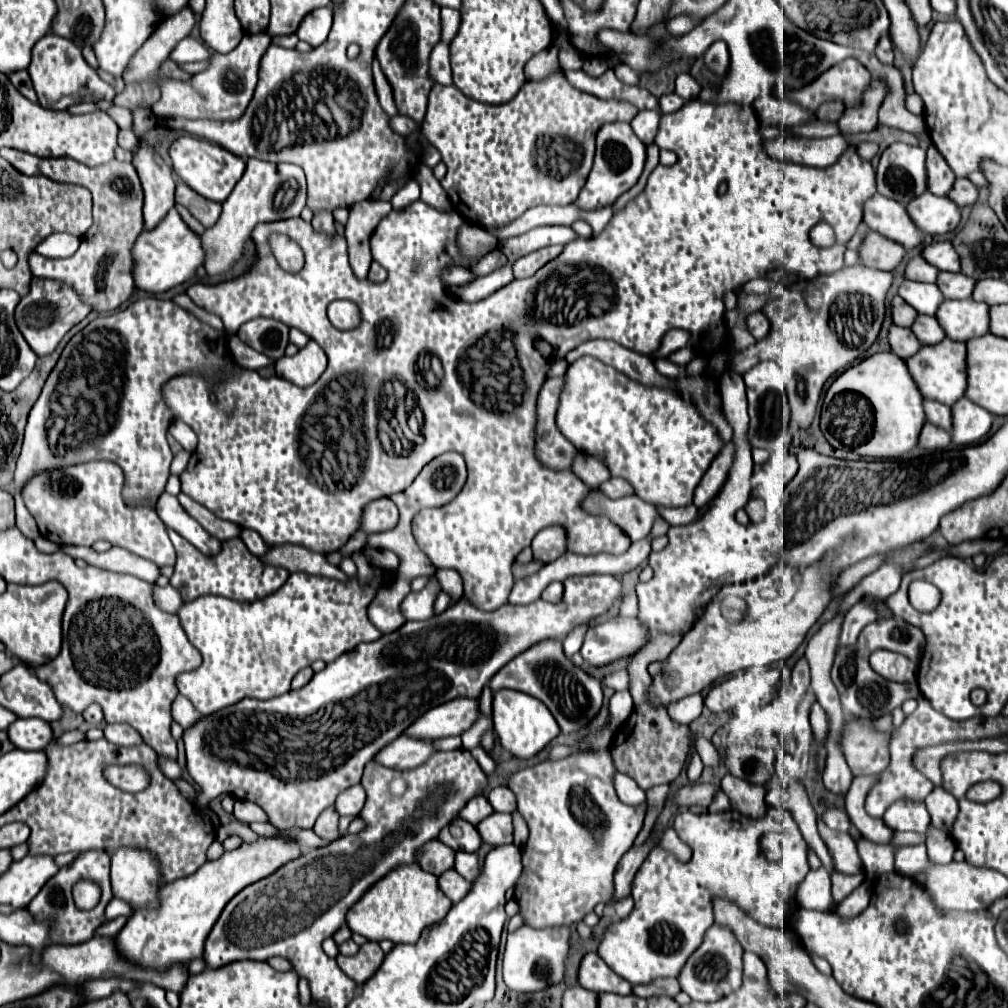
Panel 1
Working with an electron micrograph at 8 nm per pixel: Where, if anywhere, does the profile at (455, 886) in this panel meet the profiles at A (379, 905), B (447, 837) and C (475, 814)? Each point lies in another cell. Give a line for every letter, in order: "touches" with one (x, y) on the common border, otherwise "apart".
A: touches (442, 891)
B: apart
C: apart

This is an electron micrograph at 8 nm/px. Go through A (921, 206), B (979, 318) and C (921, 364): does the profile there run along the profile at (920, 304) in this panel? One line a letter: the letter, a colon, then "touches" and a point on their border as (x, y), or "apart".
A: apart
B: touches (938, 307)
C: apart

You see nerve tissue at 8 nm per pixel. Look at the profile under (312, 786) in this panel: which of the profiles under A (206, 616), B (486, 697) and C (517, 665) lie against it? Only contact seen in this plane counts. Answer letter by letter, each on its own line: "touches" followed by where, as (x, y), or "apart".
A: touches (247, 697)
B: touches (482, 690)
C: touches (521, 652)

